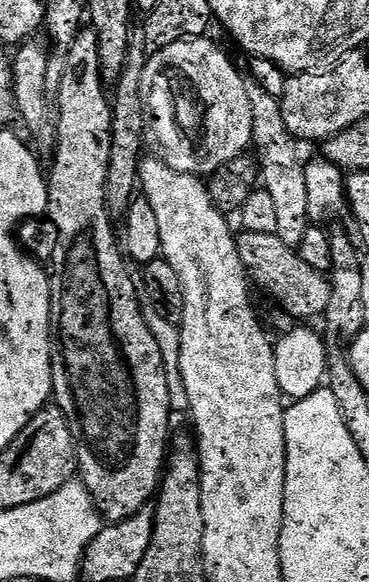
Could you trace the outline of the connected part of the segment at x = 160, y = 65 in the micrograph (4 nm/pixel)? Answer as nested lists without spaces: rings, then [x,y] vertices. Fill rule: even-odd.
[[[197,38],[195,40],[183,40],[182,42],[174,42],[170,46],[153,51],[148,58],[148,65],[144,67],[142,74],[142,88],[140,97],[144,103],[144,142],[147,151],[151,153],[155,159],[160,160],[166,166],[170,166],[170,170],[181,172],[182,174],[190,174],[201,178],[211,177],[212,173],[218,169],[224,168],[232,160],[237,160],[239,156],[245,155],[249,151],[252,143],[252,119],[250,118],[250,98],[246,98],[246,86],[244,85],[245,77],[240,76],[238,69],[232,65],[232,60],[209,38]]]

